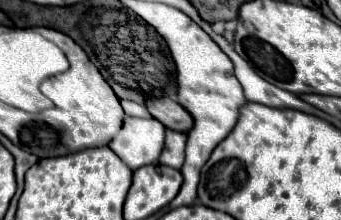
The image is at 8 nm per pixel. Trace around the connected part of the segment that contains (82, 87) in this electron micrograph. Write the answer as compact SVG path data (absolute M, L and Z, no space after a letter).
M37 28L37 32L41 36L47 36L47 40L51 40L53 44L59 44L59 48L63 48L63 54L69 60L67 72L61 72L59 76L45 80L45 96L49 100L53 100L53 108L43 110L47 116L65 124L63 140L67 140L67 144L19 144L19 148L27 150L39 158L53 158L53 156L59 156L65 152L75 152L75 150L83 150L83 148L95 148L95 146L109 144L109 140L117 136L117 132L123 124L123 116L125 116L125 112L119 104L119 98L115 96L111 86L103 80L99 70L91 64L85 50L79 44L75 44L67 34L57 32L53 28Z

